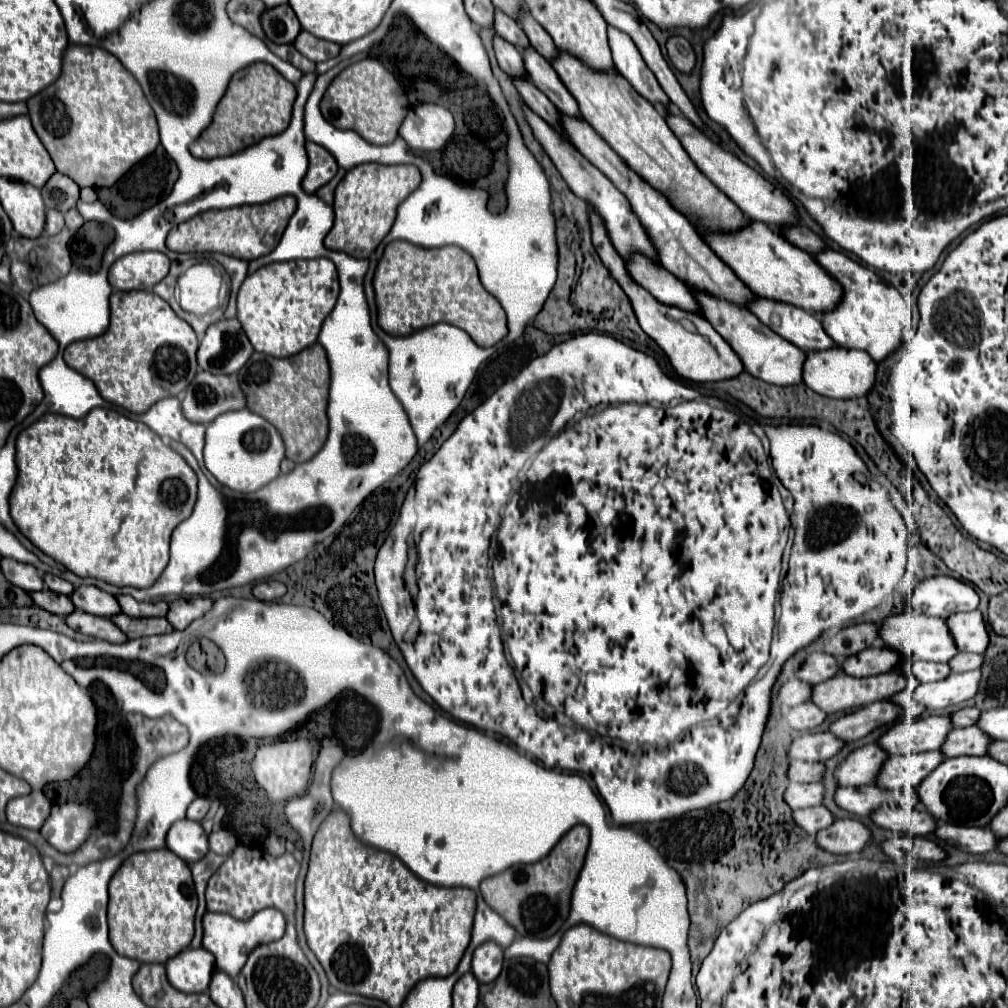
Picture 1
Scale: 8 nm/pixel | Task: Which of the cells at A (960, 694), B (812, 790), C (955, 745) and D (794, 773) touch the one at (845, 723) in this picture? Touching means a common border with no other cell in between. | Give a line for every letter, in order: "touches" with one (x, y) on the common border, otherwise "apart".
A: touches (893, 703)
B: apart
C: apart
D: apart

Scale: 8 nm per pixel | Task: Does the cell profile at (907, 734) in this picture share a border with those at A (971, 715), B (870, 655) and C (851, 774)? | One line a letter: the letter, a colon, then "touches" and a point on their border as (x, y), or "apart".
A: touches (950, 720)
B: apart
C: touches (881, 748)

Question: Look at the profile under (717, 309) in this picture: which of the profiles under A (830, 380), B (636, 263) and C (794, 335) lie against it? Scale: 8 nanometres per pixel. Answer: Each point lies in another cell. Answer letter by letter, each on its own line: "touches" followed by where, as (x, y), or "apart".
A: touches (802, 366)
B: touches (698, 304)
C: touches (774, 331)

